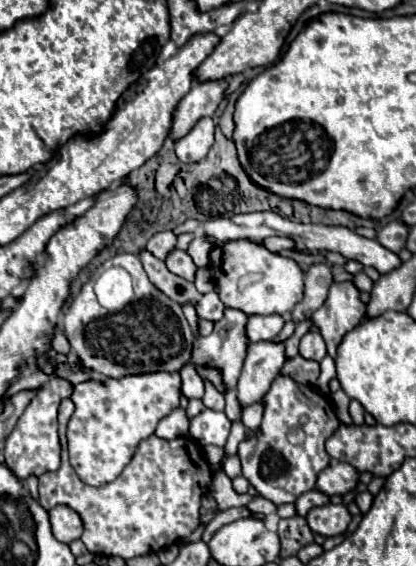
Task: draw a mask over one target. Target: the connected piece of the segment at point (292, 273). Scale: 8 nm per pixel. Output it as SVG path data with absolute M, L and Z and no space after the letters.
M233 240L221 246L213 244L209 268L215 292L227 308L253 314L287 314L303 298L303 272L293 258L269 252L261 242Z

